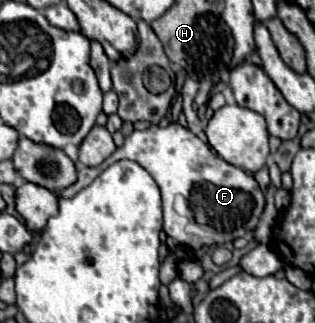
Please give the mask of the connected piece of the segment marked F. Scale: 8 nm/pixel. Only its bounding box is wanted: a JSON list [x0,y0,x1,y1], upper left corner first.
[60,123,264,247]

